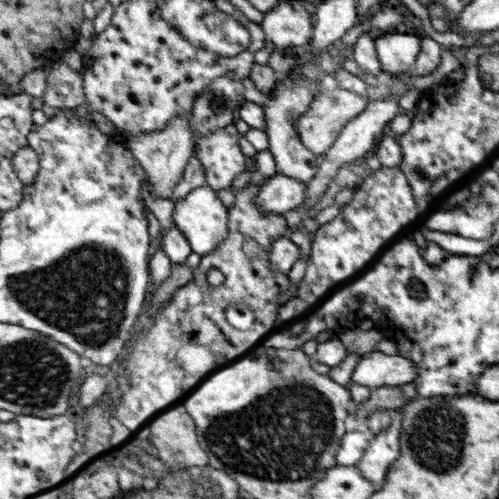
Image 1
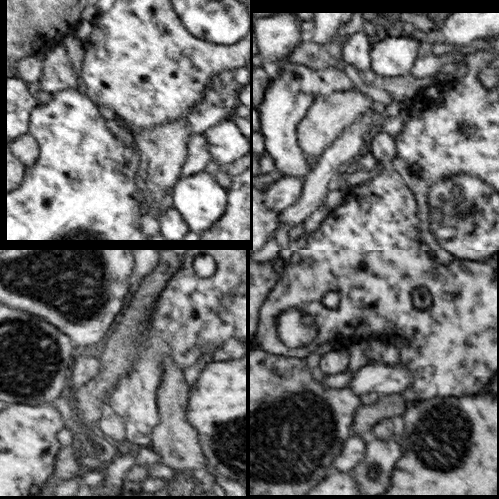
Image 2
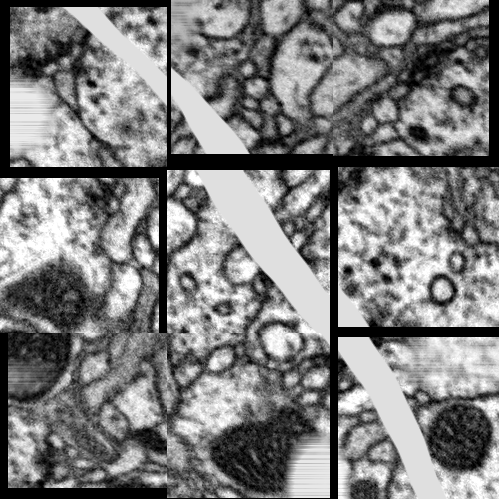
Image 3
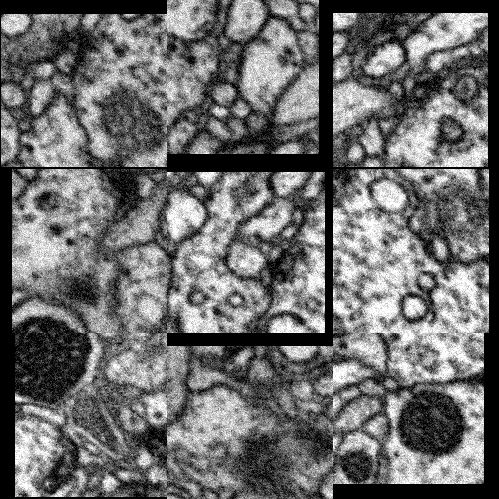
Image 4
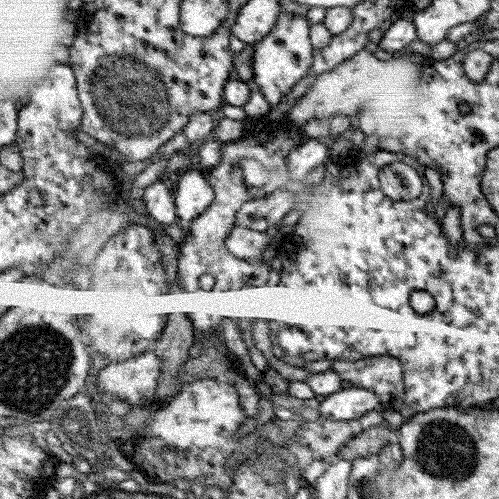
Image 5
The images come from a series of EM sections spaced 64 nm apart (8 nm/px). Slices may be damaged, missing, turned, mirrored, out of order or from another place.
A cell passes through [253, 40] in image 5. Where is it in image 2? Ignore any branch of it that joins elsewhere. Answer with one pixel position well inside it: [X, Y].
[278, 36]

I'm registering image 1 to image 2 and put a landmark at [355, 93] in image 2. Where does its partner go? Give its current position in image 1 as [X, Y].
[360, 91]

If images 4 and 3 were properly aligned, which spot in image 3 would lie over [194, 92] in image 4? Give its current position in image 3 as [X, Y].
[222, 86]

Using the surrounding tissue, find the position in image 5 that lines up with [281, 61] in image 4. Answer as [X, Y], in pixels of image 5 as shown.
[297, 61]

